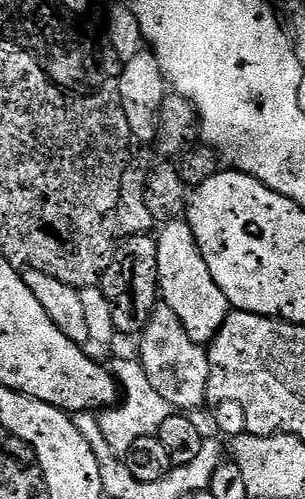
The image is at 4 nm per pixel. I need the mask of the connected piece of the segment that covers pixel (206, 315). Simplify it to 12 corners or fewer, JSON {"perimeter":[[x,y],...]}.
{"perimeter":[[187,220],[156,243],[163,305],[211,343],[230,307]]}

